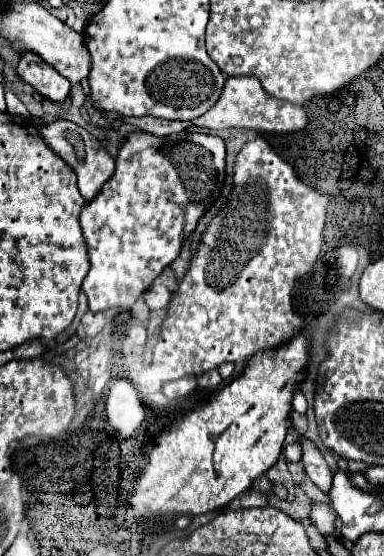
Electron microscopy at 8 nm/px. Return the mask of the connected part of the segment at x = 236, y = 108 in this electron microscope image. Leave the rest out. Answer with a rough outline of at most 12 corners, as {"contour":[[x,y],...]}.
{"contour":[[228,77],[204,129],[290,133],[306,111],[266,93],[256,77]]}

